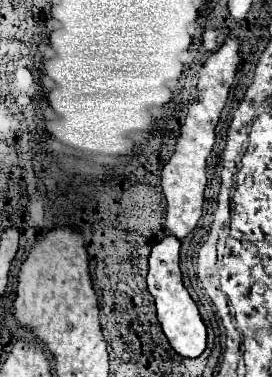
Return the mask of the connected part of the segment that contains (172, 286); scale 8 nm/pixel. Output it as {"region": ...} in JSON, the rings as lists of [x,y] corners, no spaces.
{"region":[[[166,235],[162,241],[158,241],[152,247],[150,253],[150,269],[148,269],[148,291],[156,299],[156,311],[158,321],[162,325],[162,331],[166,333],[172,349],[182,357],[200,357],[206,349],[206,325],[200,317],[198,305],[192,301],[190,293],[186,291],[180,275],[180,239],[174,235]]]}

